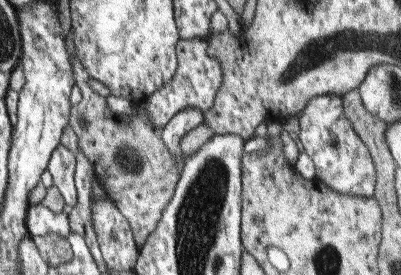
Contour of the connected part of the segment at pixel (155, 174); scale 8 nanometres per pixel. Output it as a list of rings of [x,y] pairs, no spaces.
[[[75,61],[75,81],[83,97],[81,102],[71,106],[69,126],[79,139],[78,151],[84,153],[92,163],[97,180],[101,180],[101,186],[105,187],[107,199],[127,219],[135,243],[141,249],[149,234],[156,229],[163,208],[175,194],[184,157],[173,157],[165,147],[161,134],[143,116],[136,113],[115,113],[107,105],[107,99],[91,89],[88,80],[93,79],[90,76],[83,65]]]

